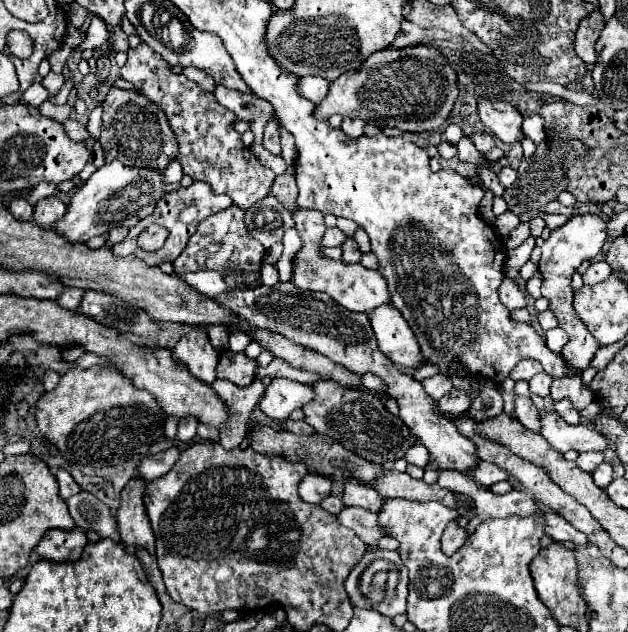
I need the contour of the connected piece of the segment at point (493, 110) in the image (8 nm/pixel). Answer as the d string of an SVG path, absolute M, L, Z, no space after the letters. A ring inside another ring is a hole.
M480 100L480 120L496 138L506 144L516 144L526 138L522 130L522 114L508 102Z

